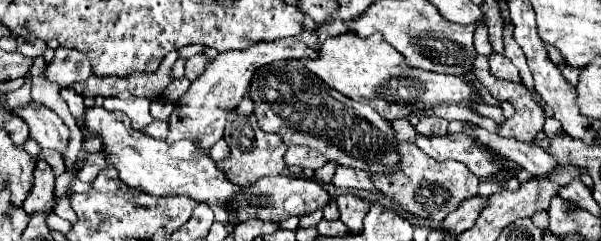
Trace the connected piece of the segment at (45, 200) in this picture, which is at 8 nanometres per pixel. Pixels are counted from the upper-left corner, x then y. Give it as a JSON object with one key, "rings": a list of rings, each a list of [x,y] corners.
{"rings":[[[37,160],[33,176],[35,176],[35,182],[33,182],[31,194],[23,202],[23,210],[27,214],[51,212],[55,206],[55,194],[53,194],[55,176],[53,176],[51,166],[45,160]]]}

